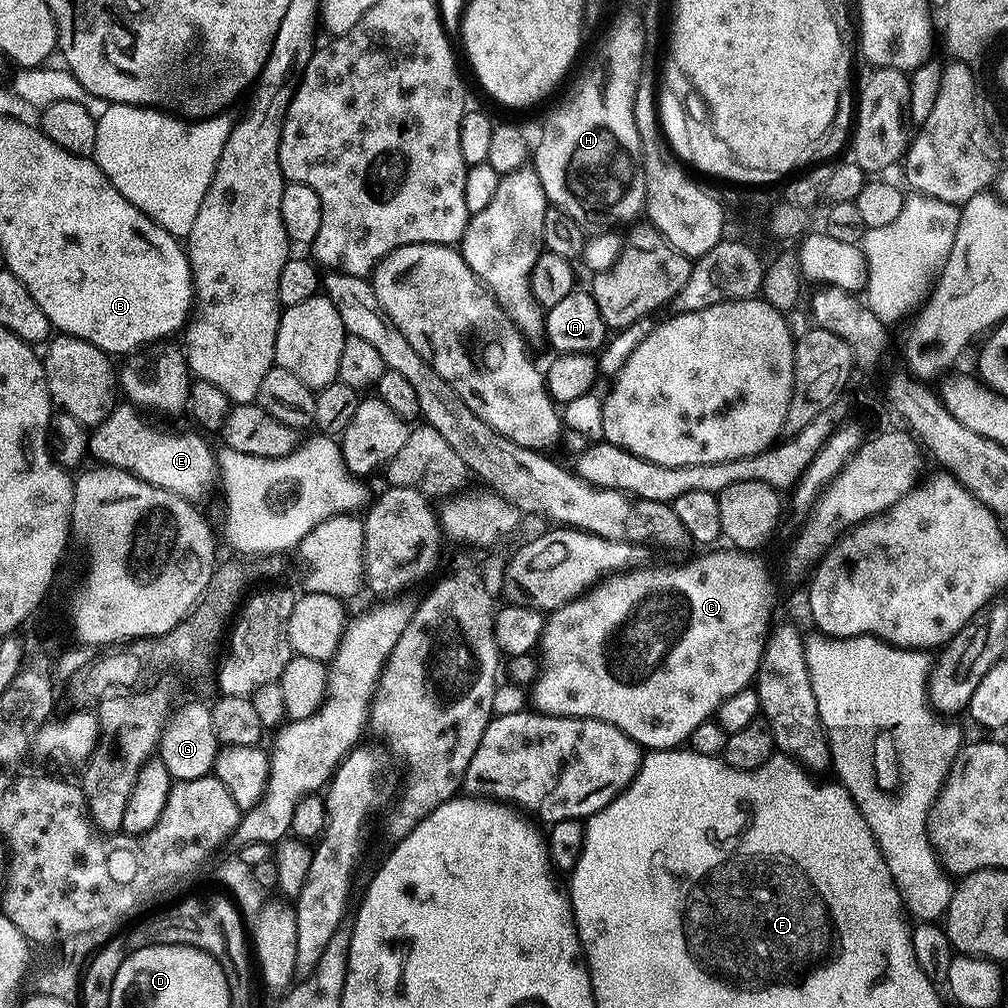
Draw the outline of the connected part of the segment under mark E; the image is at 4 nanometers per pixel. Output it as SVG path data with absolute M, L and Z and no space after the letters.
M117 403L101 424L91 429L88 452L100 466L129 472L147 484L178 494L184 500L201 502L218 488L218 456L196 432L163 432L147 424L131 403Z

